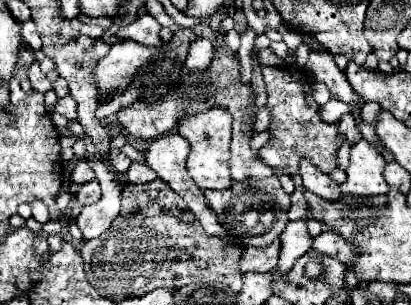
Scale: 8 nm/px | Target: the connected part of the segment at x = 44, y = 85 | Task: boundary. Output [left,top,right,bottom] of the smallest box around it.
[30,61,54,93]

